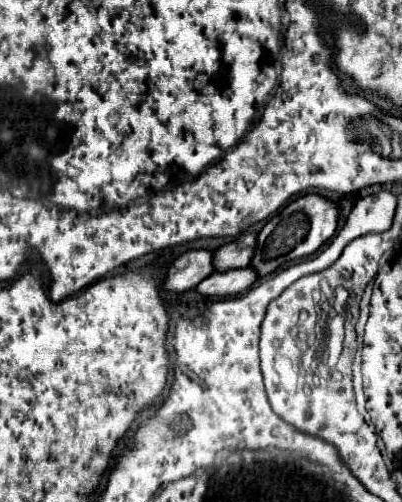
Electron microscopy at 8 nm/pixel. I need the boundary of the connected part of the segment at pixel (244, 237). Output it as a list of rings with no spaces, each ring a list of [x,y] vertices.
[[[241,234],[237,240],[215,250],[215,270],[231,270],[249,266],[257,244],[257,234]]]

